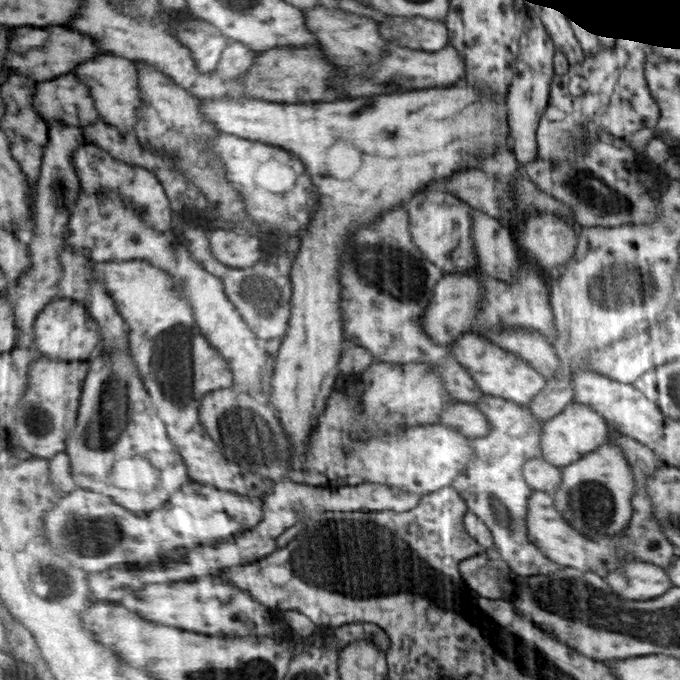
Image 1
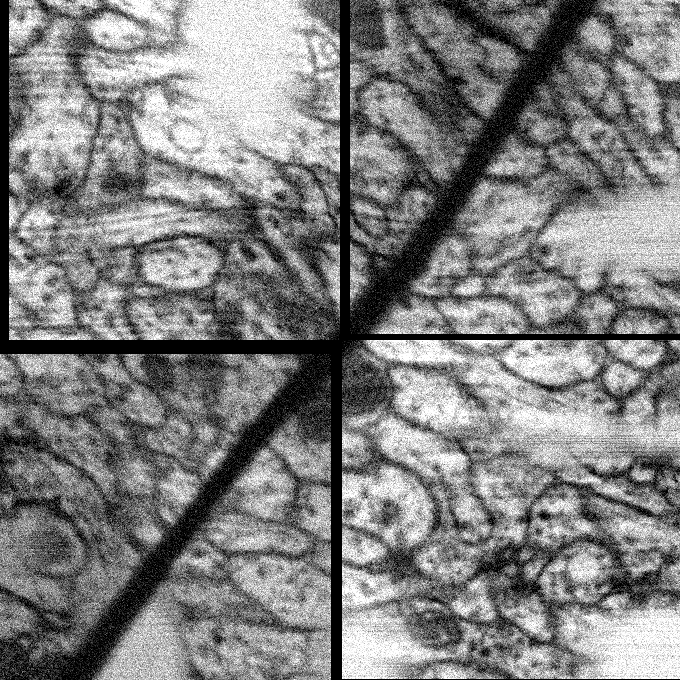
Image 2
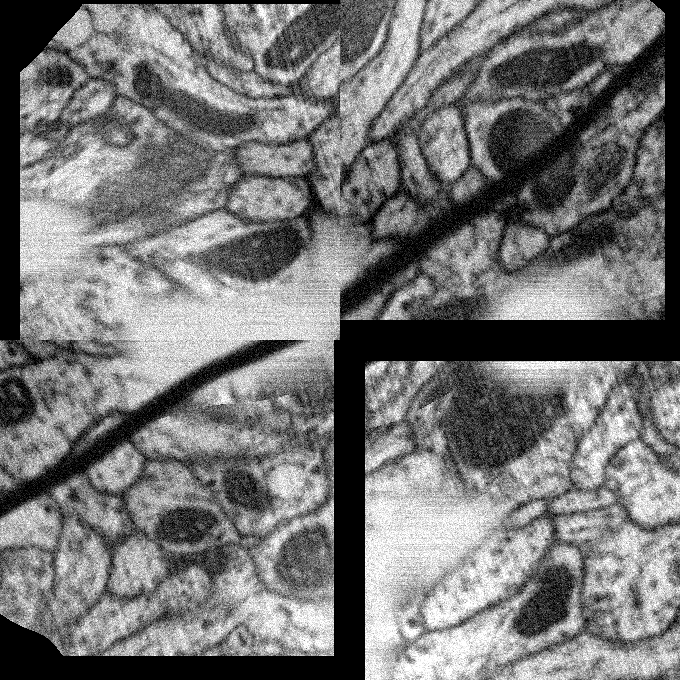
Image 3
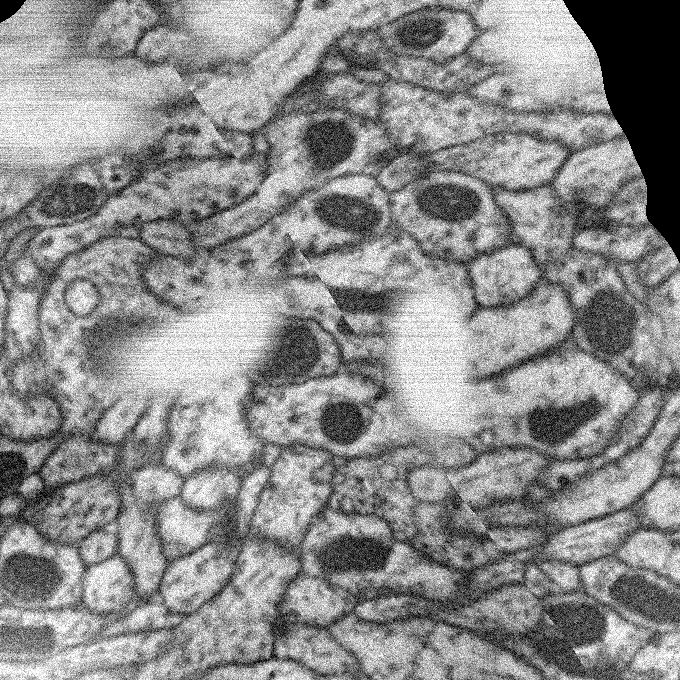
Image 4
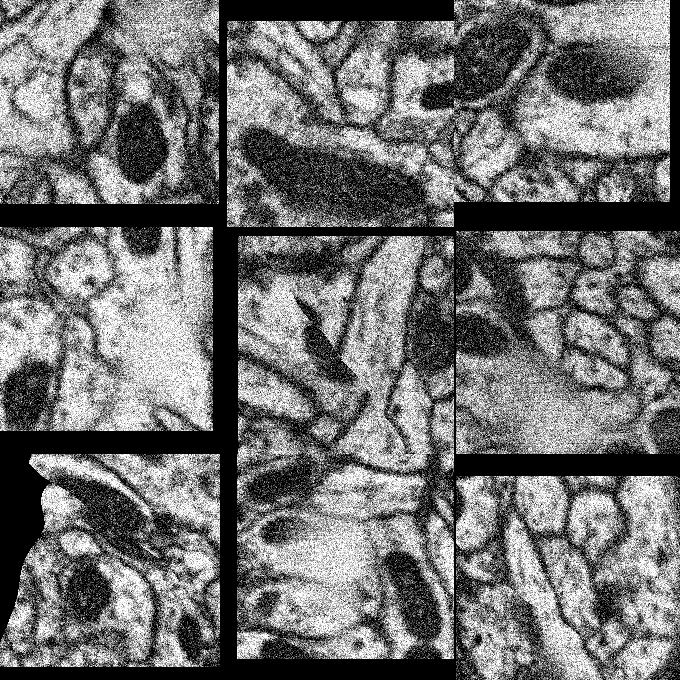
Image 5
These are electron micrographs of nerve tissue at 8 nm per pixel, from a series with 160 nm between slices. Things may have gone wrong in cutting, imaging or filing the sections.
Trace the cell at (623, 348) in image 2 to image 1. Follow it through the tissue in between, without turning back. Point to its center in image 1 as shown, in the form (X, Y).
(572, 434)

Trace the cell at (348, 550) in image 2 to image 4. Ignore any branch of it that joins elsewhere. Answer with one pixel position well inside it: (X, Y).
(167, 237)

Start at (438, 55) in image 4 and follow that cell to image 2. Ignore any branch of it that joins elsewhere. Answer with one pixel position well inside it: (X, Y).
(48, 540)

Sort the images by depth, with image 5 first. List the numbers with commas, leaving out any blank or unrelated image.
5, 1, 3, 4, 2

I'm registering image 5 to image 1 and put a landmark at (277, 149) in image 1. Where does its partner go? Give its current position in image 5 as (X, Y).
(81, 120)

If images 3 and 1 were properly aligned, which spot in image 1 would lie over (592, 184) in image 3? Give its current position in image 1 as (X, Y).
(559, 627)

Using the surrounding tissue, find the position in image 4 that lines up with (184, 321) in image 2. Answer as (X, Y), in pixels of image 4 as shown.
(473, 230)

